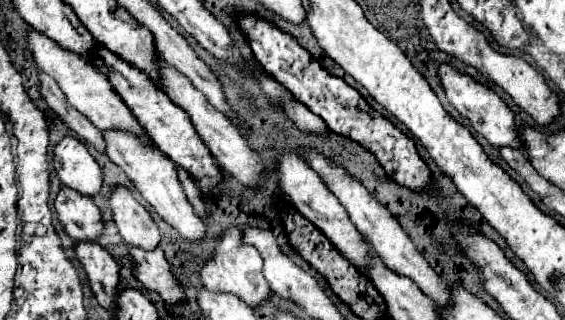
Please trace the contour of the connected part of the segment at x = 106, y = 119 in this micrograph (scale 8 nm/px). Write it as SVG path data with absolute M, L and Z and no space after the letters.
M28 30L26 32L26 42L28 42L28 50L34 56L36 66L42 72L50 74L58 82L58 86L62 88L62 92L68 96L68 102L76 110L80 110L96 128L100 128L100 130L108 130L108 128L134 130L134 134L138 134L140 138L144 138L146 142L150 142L146 138L146 134L142 132L142 126L134 120L134 116L130 114L130 110L126 108L126 104L122 104L122 98L114 92L114 88L110 86L110 82L106 80L106 76L102 76L92 64L86 64L88 60L84 60L76 52L60 48L58 42L50 40L46 34L42 34L38 30Z

